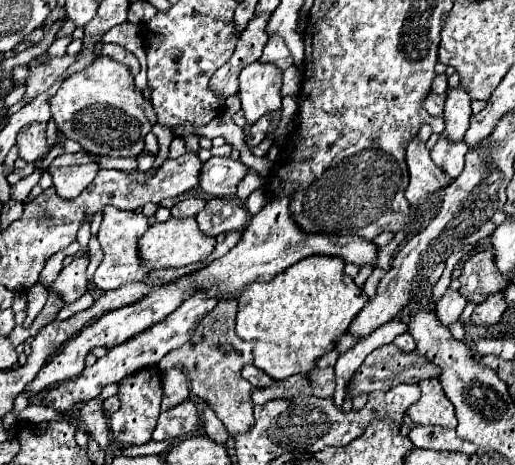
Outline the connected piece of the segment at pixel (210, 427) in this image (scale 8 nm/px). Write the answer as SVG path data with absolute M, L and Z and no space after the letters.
M204 403L204 407L202 407L202 421L204 421L206 433L208 433L214 441L224 443L224 441L228 439L228 433L226 433L226 429L224 429L222 421L216 417L214 409L212 409L208 403Z

